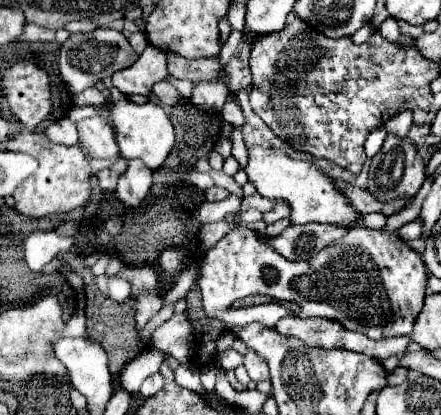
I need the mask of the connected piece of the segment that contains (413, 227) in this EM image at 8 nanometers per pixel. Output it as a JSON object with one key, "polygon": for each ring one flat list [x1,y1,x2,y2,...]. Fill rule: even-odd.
{"polygon":[[417,218,415,222,409,222,409,224,405,224,405,226,403,226,403,228,399,228,397,232,399,232,399,236,401,236,405,242,417,240,417,238,421,236,421,220]]}

